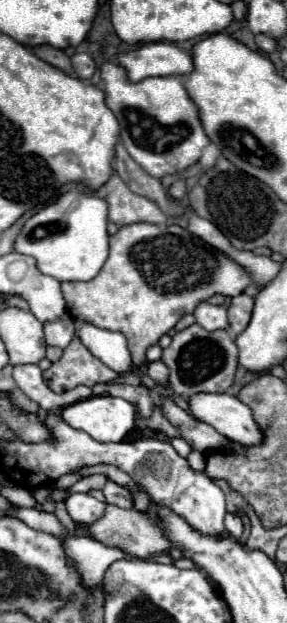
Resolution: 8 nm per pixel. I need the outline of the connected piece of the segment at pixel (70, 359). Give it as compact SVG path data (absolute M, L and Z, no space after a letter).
M73 337L73 341L63 349L61 359L43 371L43 379L53 393L63 393L79 385L93 387L97 383L109 383L121 375L125 373L115 373L93 357L79 337Z

